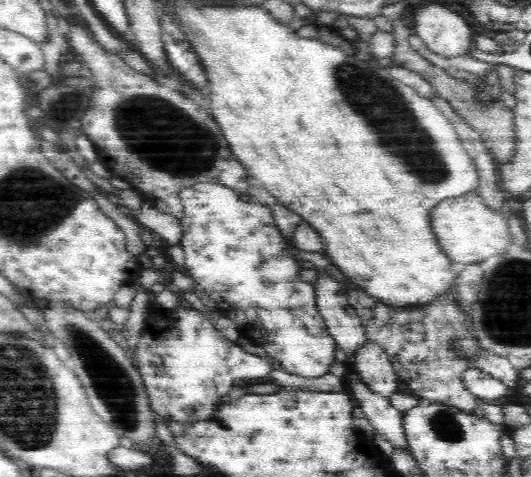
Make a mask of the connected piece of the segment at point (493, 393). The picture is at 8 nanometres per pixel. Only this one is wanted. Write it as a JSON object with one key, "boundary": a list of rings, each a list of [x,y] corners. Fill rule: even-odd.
{"boundary":[[[474,367],[468,369],[468,371],[462,371],[462,382],[470,393],[483,399],[486,403],[492,401],[492,399],[504,397],[506,391],[509,391],[509,387],[503,381]]]}

